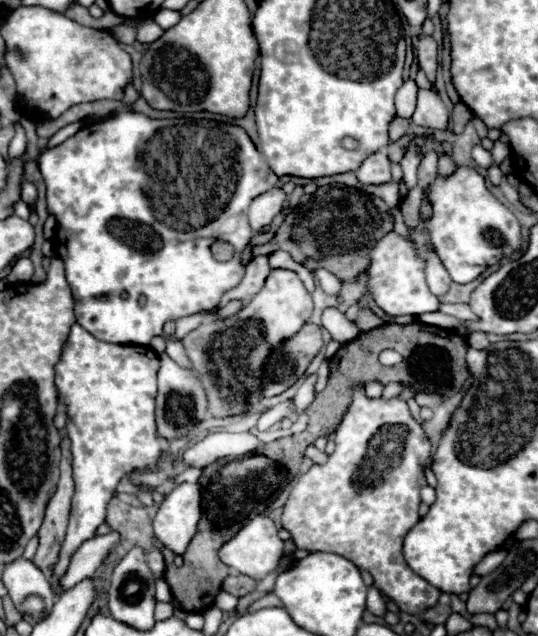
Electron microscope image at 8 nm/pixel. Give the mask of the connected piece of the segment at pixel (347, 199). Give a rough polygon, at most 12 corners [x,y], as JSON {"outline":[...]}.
{"outline":[[344,184],[304,194],[252,256],[286,250],[342,282],[370,266],[390,208]]}

